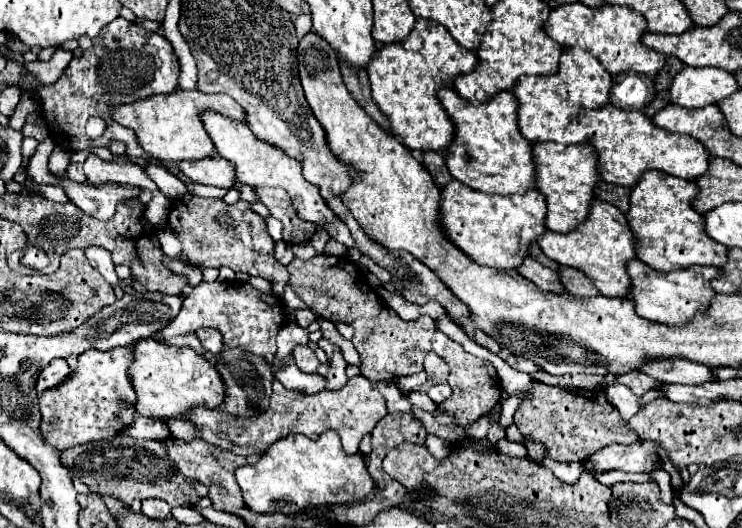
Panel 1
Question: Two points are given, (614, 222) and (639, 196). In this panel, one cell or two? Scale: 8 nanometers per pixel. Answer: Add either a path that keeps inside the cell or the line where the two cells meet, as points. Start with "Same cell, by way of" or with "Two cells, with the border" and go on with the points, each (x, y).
Two cells, with the border (624, 213), (624, 216), (626, 217), (628, 223), (628, 228), (632, 231), (633, 237), (635, 238), (636, 258)

